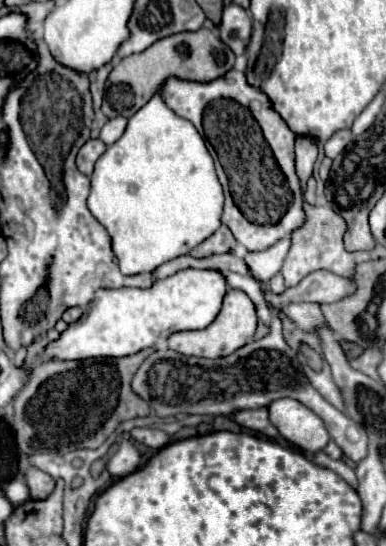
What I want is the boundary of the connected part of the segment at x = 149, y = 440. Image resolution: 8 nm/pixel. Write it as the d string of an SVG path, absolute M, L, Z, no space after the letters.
M139 427L139 429L133 429L131 431L131 437L147 447L153 447L153 449L161 449L169 443L169 437L165 433L161 433L159 429L151 429L151 427Z

